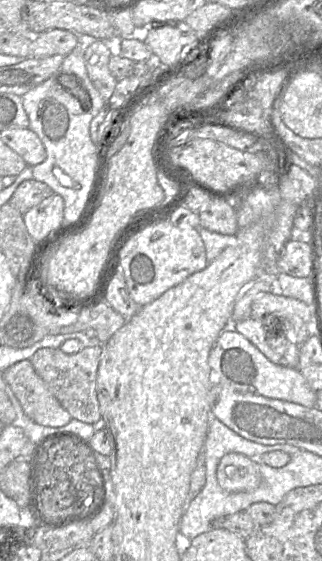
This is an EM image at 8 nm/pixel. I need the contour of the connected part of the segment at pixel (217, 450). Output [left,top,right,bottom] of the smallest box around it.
[202,419,300,475]

